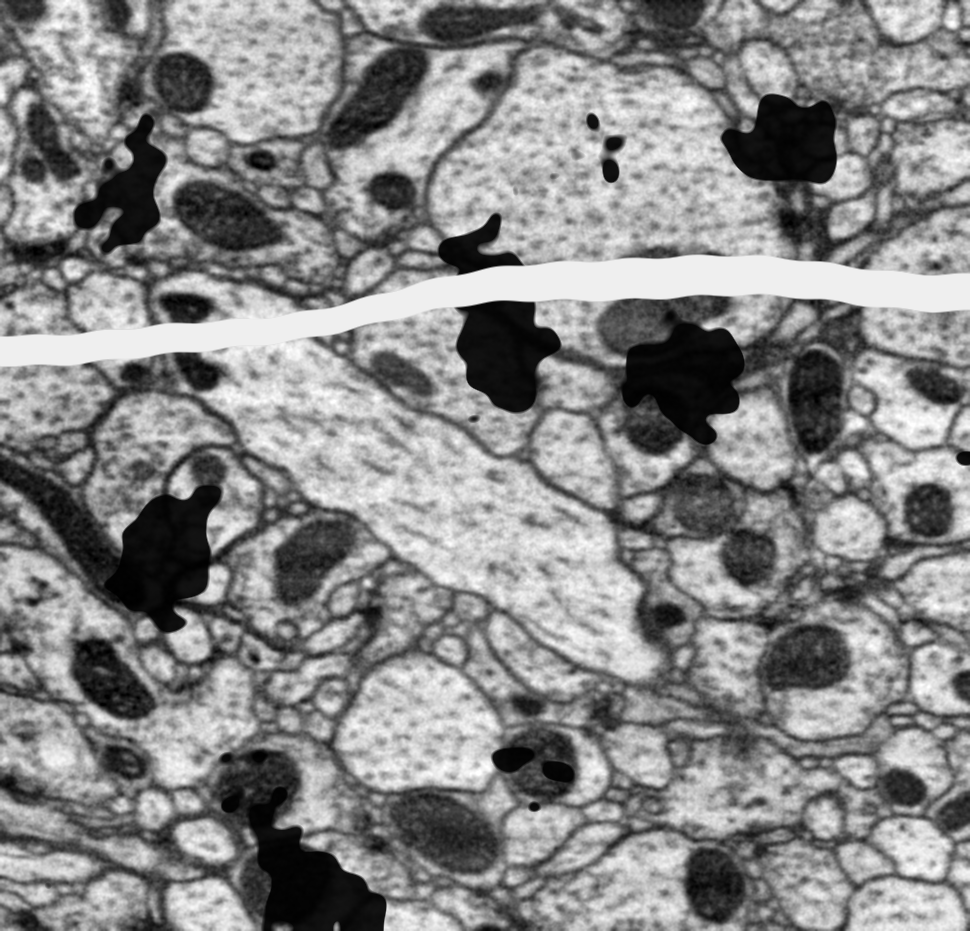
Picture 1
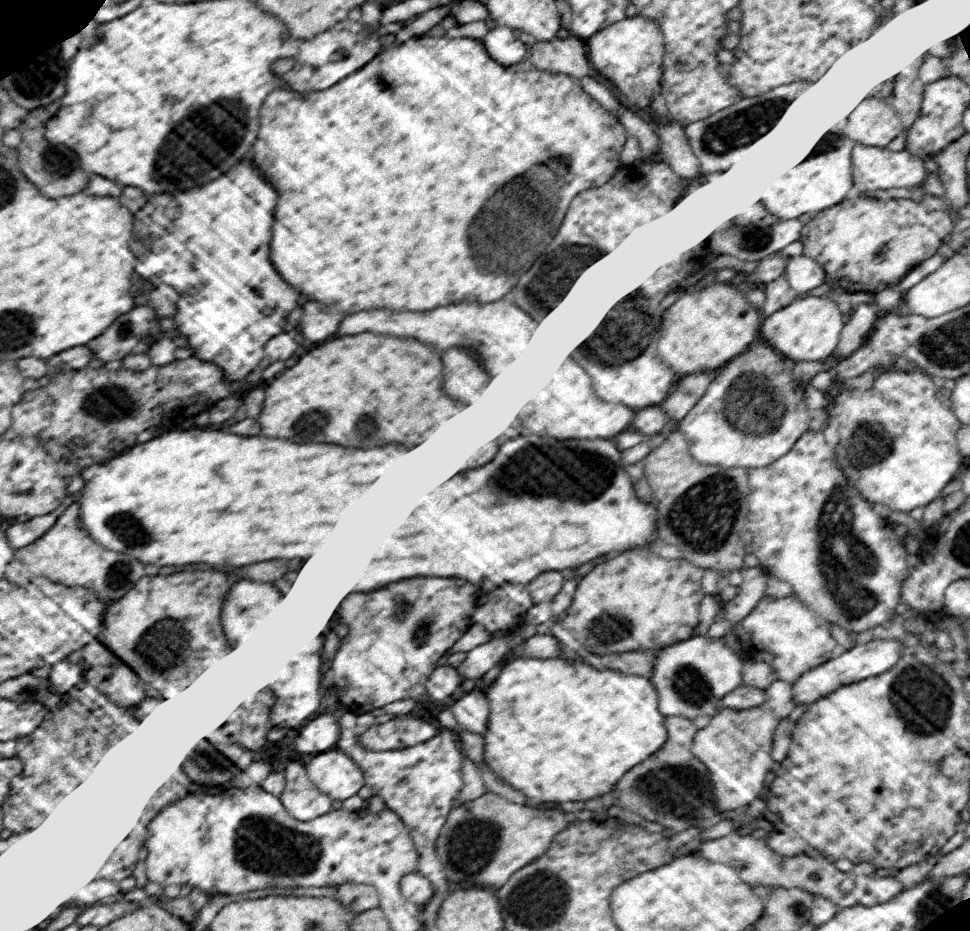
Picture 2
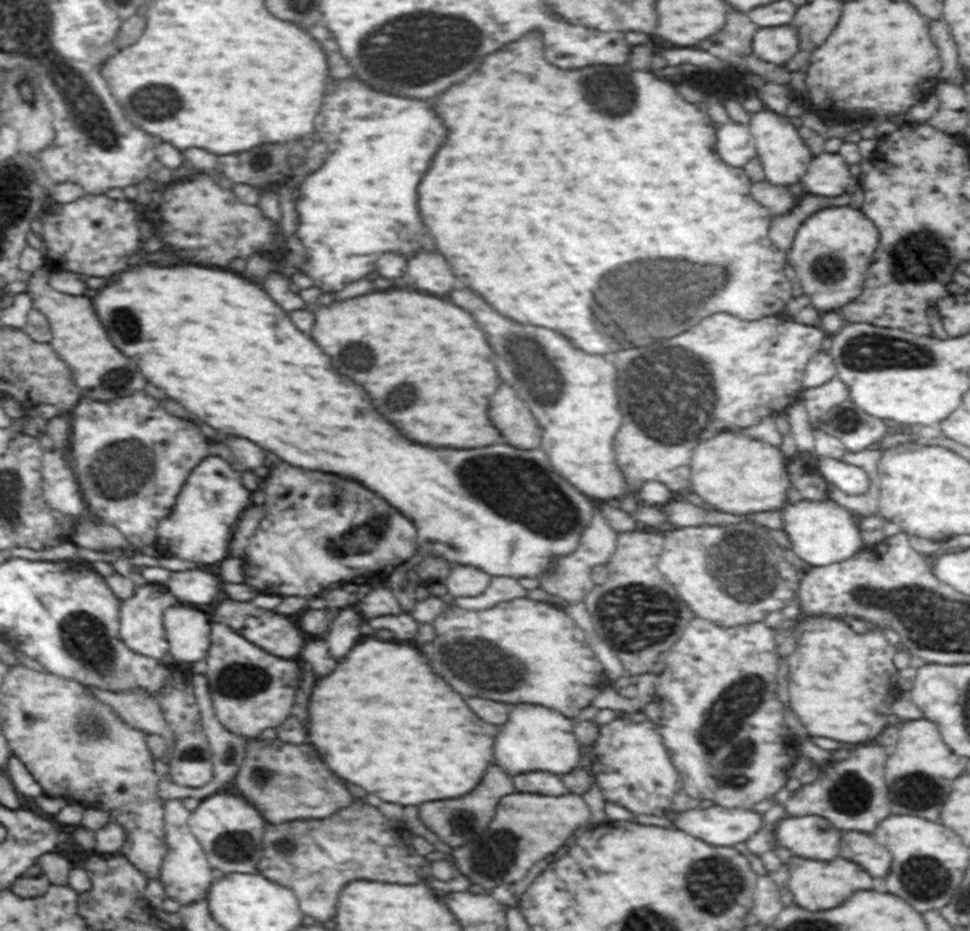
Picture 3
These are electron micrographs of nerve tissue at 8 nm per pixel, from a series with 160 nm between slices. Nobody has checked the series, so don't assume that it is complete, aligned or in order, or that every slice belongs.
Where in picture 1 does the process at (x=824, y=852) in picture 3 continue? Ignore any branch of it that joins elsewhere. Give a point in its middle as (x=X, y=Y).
(x=823, y=816)

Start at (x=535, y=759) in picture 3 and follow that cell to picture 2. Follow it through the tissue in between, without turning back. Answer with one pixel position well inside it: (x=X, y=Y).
(x=691, y=676)

